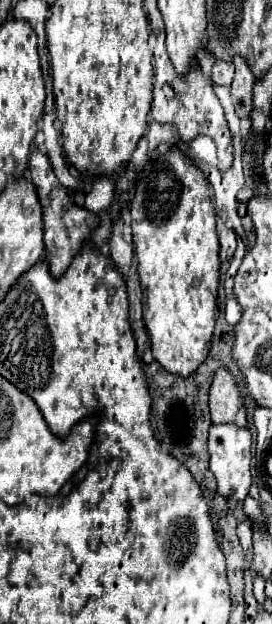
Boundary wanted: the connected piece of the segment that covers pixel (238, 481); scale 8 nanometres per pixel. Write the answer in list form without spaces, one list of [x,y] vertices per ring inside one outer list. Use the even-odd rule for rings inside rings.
[[[218,424],[210,426],[210,438],[208,438],[208,450],[210,450],[210,470],[214,472],[218,480],[218,494],[224,496],[230,502],[240,502],[248,496],[248,490],[252,486],[252,474],[250,474],[250,460],[252,460],[252,434],[248,426],[234,426],[234,424]]]

